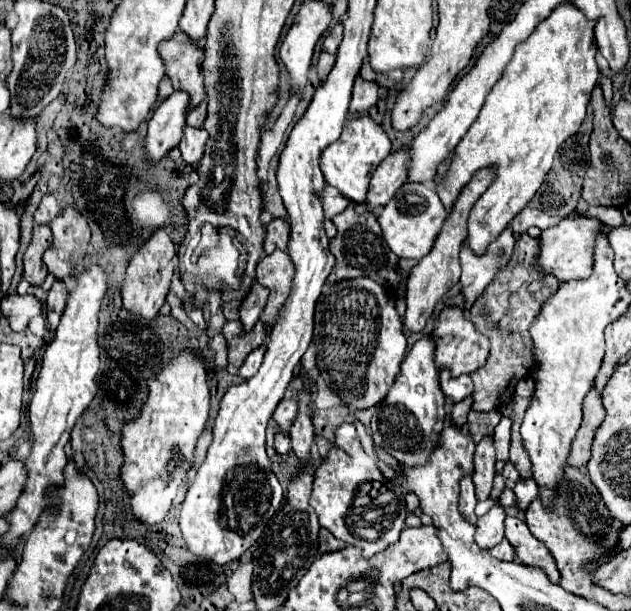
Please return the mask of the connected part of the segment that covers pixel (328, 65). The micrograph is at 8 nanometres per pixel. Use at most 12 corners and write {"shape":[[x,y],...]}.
{"shape":[[321,53],[317,73],[321,81],[335,65],[335,55]]}

